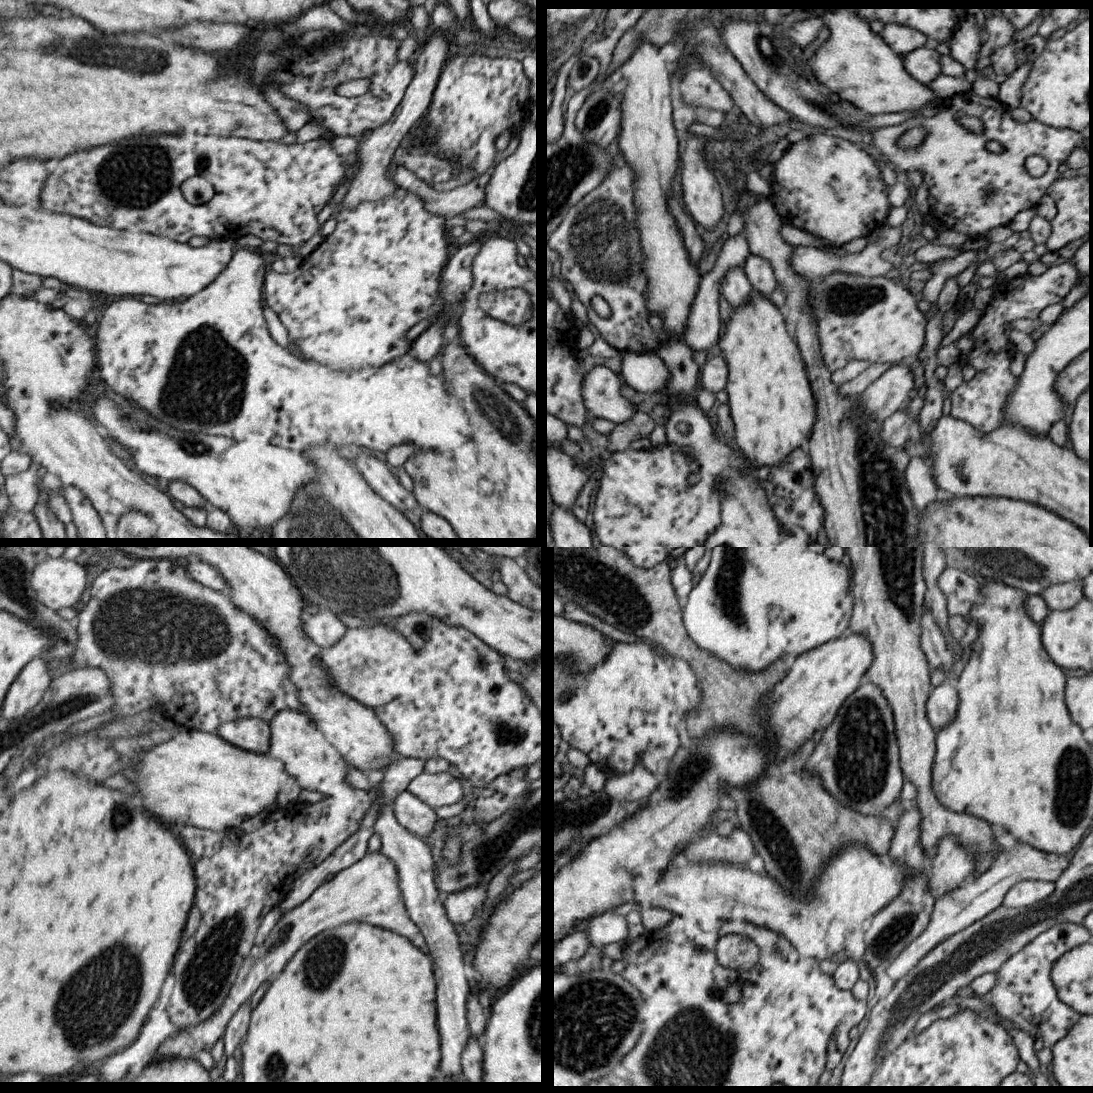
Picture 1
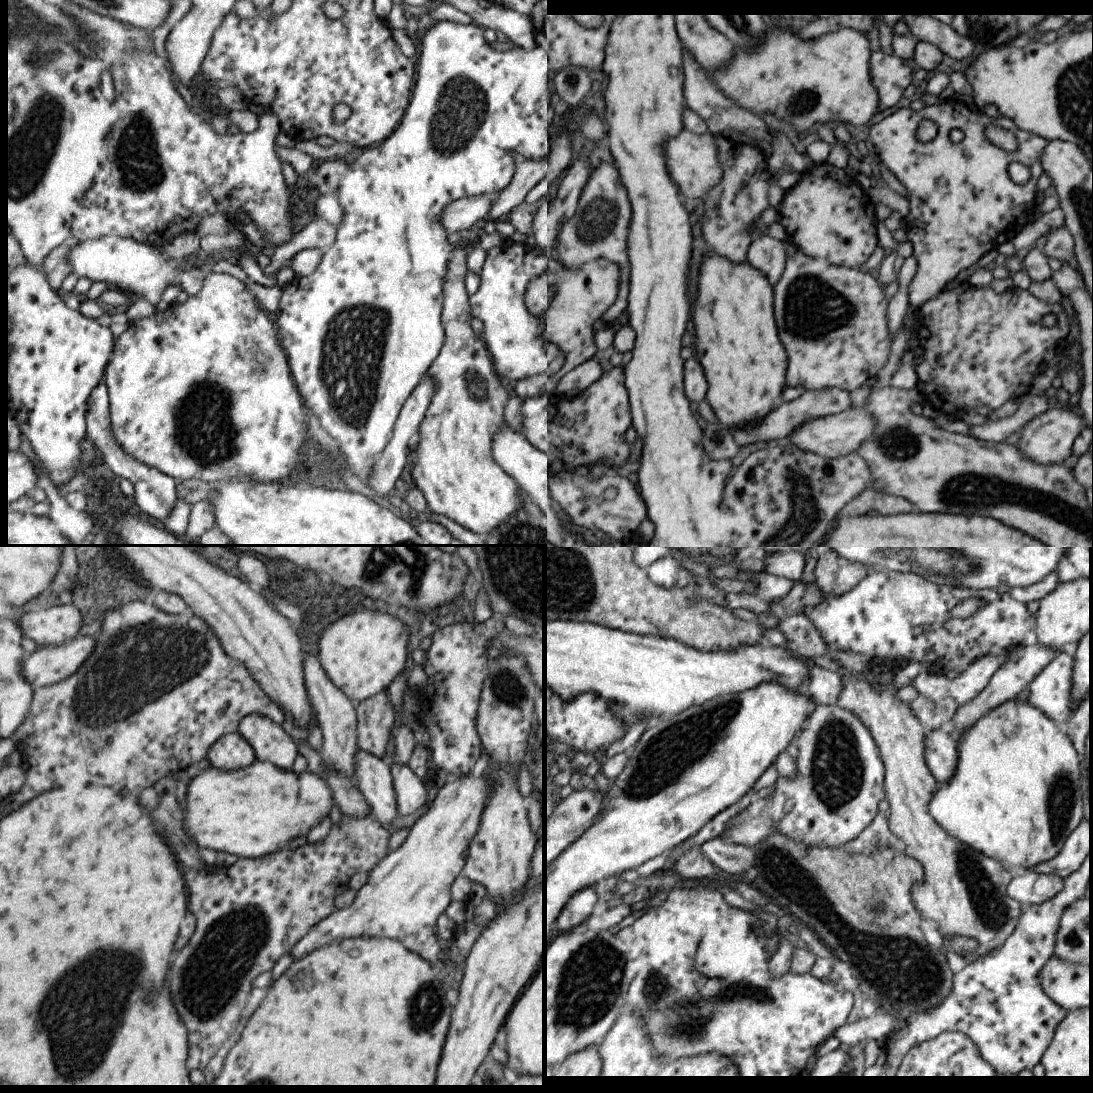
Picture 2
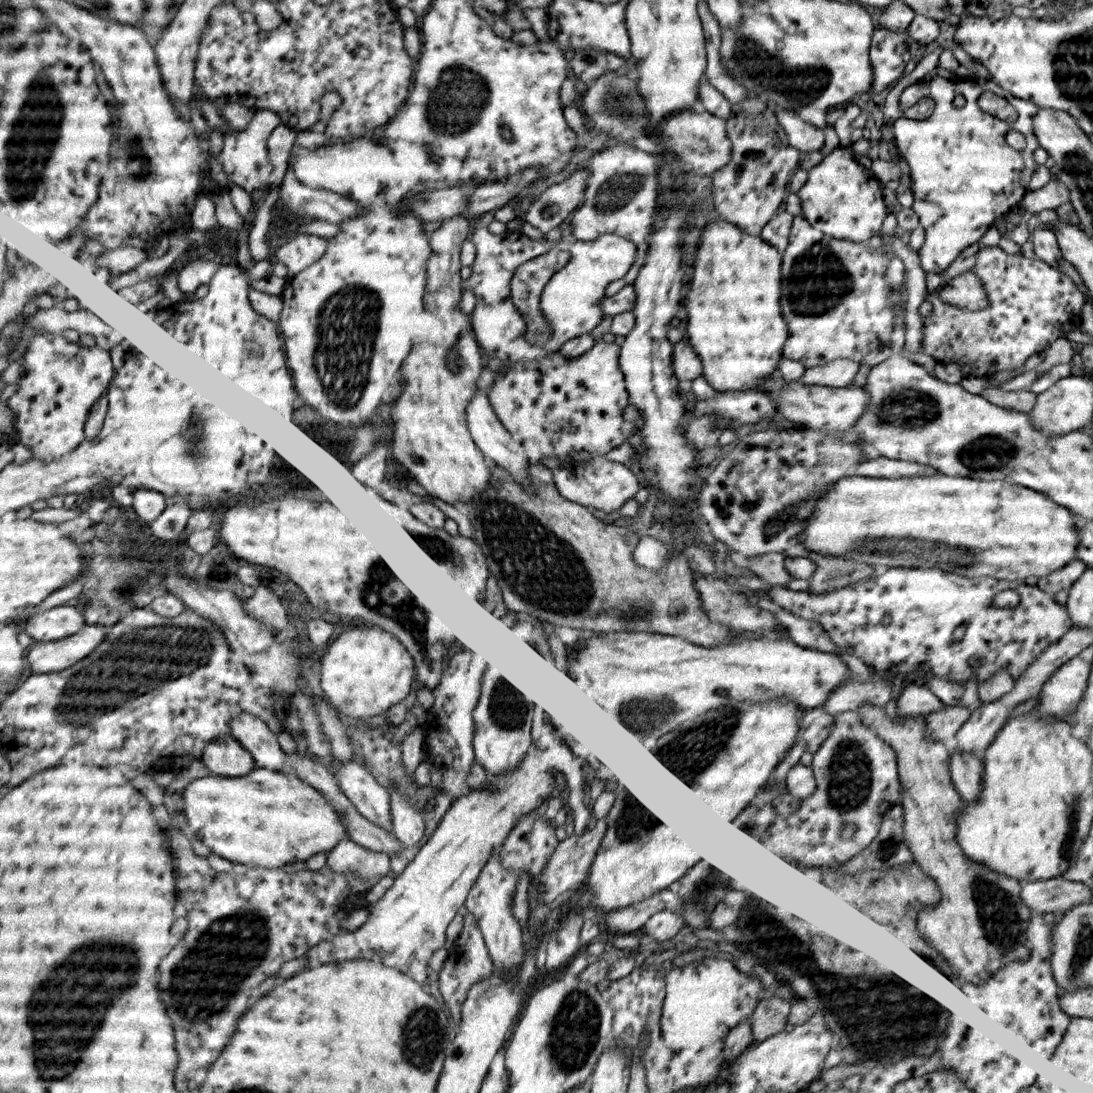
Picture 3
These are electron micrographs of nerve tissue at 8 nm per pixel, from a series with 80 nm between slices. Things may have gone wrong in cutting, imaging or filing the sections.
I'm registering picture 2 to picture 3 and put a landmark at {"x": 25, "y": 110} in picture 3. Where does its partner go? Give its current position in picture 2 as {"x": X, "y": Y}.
{"x": 28, "y": 108}

